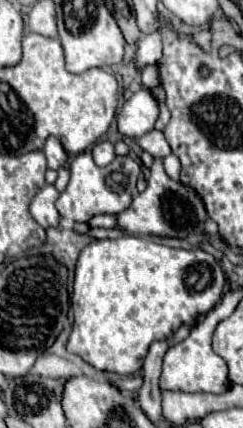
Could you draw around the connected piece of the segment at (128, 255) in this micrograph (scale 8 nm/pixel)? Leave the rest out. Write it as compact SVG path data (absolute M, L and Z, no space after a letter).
M136 235L94 239L80 251L76 261L72 291L74 325L68 351L80 355L100 371L114 371L120 375L136 373L142 369L150 343L170 337L180 325L194 325L200 315L206 315L222 299L224 285L226 277L220 263L202 249L166 247Z

